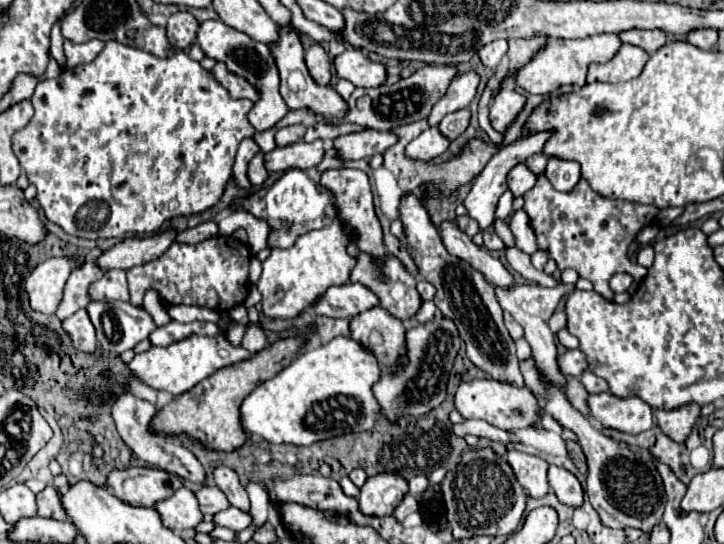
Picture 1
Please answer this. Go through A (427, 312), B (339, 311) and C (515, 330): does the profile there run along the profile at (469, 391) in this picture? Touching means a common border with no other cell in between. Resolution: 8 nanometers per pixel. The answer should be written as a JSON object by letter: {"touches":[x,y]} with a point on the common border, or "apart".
{"A":"apart","B":"apart","C":"apart"}

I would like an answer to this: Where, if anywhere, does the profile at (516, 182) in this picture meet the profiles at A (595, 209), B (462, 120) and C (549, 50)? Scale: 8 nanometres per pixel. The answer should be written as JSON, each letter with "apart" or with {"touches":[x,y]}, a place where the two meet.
{"A":{"touches":[531,188]},"B":"apart","C":"apart"}

